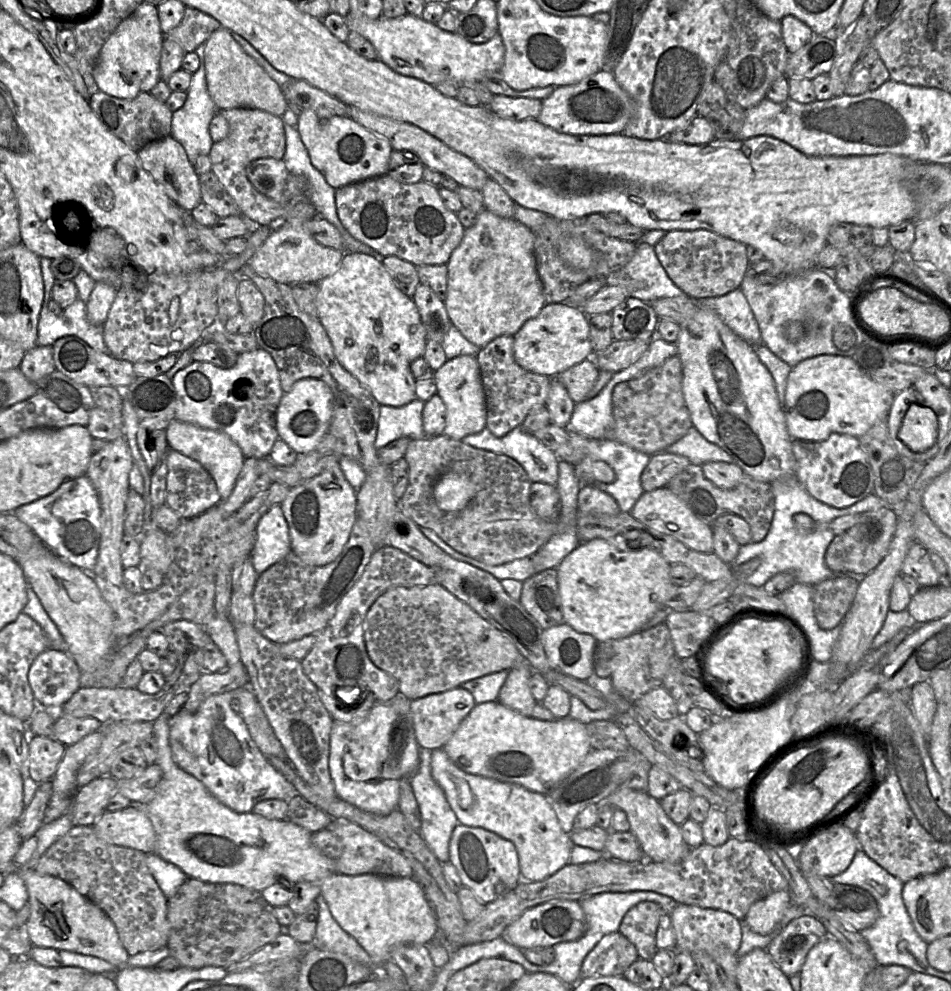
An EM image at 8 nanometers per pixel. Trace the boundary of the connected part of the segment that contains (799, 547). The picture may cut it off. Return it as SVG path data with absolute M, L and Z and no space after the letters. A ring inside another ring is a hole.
M794 474L793 476L782 476L774 480L770 485L774 495L774 515L766 537L760 542L750 542L740 546L737 556L729 565L732 569L753 558L760 558L762 560L759 568L752 575L745 578L743 583L755 587L763 587L773 576L782 572L793 574L796 583L810 586L827 579L839 577L850 577L860 583L865 575L853 572L833 572L826 566L824 556L828 546L835 537L829 529L828 524L834 519L846 515L878 510L885 505L883 501L874 493L871 493L852 506L834 508L810 496ZM797 514L810 516L817 524L817 527L809 533L799 533L794 523L794 516Z

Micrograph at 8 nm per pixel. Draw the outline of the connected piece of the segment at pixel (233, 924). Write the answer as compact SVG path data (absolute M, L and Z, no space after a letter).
M188 878L167 900L167 919L170 924L168 949L181 967L199 969L207 966L227 968L273 941L282 926L273 913L274 907L263 897L261 891L232 883L211 883Z

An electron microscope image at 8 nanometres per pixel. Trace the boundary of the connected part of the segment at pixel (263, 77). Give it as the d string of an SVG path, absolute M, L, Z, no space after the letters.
M223 27L214 31L205 42L204 67L207 91L217 109L255 108L282 116L287 101L281 87L274 82L258 63L244 52L233 39L231 32Z

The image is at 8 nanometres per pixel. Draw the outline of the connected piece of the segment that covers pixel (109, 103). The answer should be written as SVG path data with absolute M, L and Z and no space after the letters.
M99 91L90 96L88 103L104 127L135 152L171 134L173 112L150 93L141 93L133 99L120 99Z

